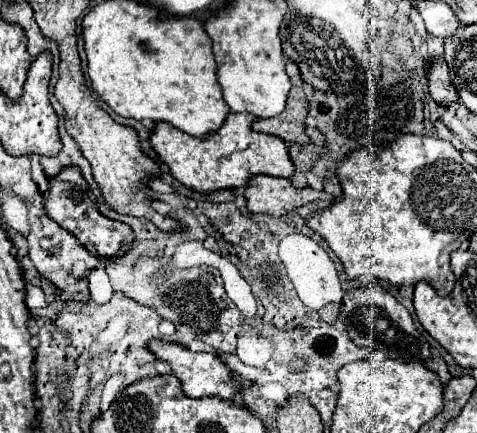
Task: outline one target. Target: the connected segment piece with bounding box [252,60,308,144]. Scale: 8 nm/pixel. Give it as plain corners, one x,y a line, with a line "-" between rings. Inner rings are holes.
286,60
286,72
292,80
292,90
286,100
284,112
280,116
274,116
268,120
256,118
252,122
252,128
256,132
278,136
284,142
304,144
304,142
308,142
308,136
304,132
304,120
308,116
308,100
306,100
306,92
304,92
304,80
300,76
298,66
292,60

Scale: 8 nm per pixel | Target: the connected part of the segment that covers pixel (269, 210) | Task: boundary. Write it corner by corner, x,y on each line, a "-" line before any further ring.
252,176
252,180
248,180
248,186
246,186
244,196
246,196
246,208
248,208
248,212
252,212
252,214
256,214
256,212
266,212
266,214
270,214
270,216
282,216
282,214
288,214
288,212
292,212
294,208
298,208
298,206
302,206
302,204
308,204
308,202
312,202
312,200
318,200
318,198
324,196
324,194
314,192
312,188
302,188
302,190
300,190
300,188
294,188
288,178

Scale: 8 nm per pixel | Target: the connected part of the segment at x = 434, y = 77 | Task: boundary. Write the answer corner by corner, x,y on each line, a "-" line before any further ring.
432,60
426,70
426,78
428,78
428,92
438,104
448,106
452,100
458,100
456,88
448,80
448,66
444,64
444,60

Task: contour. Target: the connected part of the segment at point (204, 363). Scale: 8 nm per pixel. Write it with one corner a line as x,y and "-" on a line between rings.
150,340
148,342
148,350
158,358
170,364
170,368
174,370
174,376
180,380
184,394
188,394
190,398
206,398
206,396
218,396
222,400
232,400
234,394
240,390
238,382
232,380
230,376
230,368
220,362
220,358
216,354
210,352
192,352
186,346
180,344
170,344
170,342
162,342
162,340

